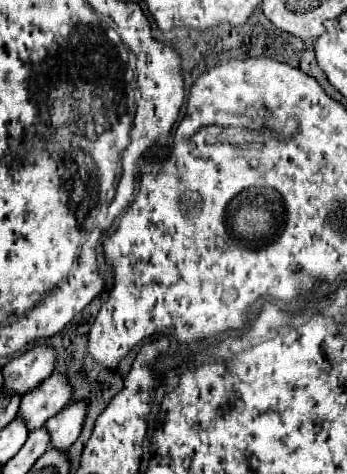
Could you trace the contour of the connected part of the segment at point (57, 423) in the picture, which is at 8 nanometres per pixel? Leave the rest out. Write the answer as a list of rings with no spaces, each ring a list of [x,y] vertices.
[[[83,401],[79,405],[67,405],[55,417],[47,419],[45,429],[51,437],[51,447],[67,451],[79,437],[83,425]]]

